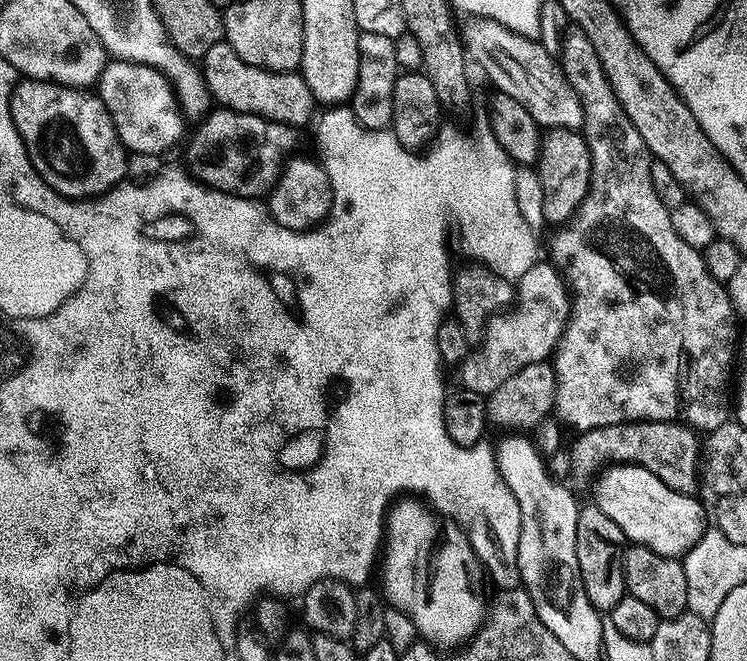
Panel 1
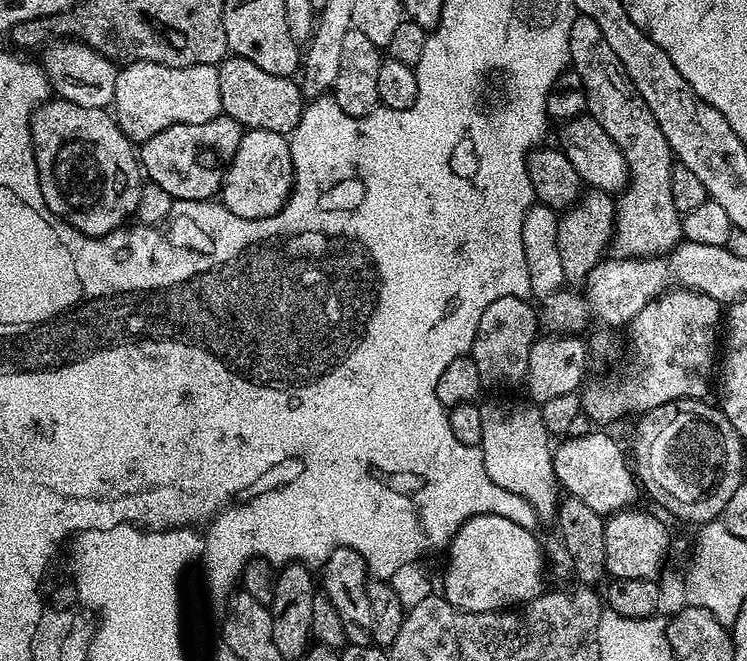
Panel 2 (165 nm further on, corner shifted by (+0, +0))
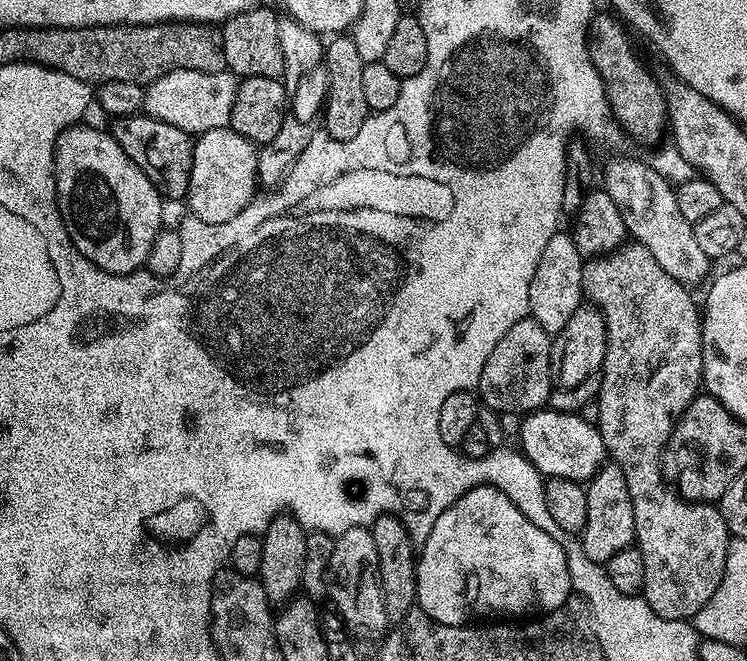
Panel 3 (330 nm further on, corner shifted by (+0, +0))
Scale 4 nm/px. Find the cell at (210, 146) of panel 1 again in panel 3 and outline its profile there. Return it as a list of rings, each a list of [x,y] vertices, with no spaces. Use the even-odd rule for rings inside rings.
[[[147,114],[118,116],[111,123],[112,137],[118,142],[118,146],[122,146],[122,150],[126,150],[126,158],[133,160],[138,170],[142,170],[142,174],[150,178],[152,185],[160,191],[161,197],[169,201],[183,201],[188,195],[193,137],[178,130],[178,126],[170,126],[170,122],[162,122]]]

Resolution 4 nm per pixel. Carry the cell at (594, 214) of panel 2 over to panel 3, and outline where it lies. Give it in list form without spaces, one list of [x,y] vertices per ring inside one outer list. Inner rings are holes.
[[[625,242],[606,256],[585,259],[582,290],[585,297],[600,309],[606,322],[606,358],[600,372],[600,394],[596,397],[598,427],[605,453],[611,463],[622,470],[626,490],[630,490],[636,527],[634,544],[640,549],[646,566],[642,595],[650,610],[664,620],[691,621],[718,590],[726,570],[730,543],[730,533],[719,507],[712,502],[685,500],[670,487],[662,467],[664,450],[680,415],[702,388],[702,312],[697,301],[696,304],[692,301],[688,293],[691,291],[658,266],[658,258],[654,258],[646,246],[635,242]]]

